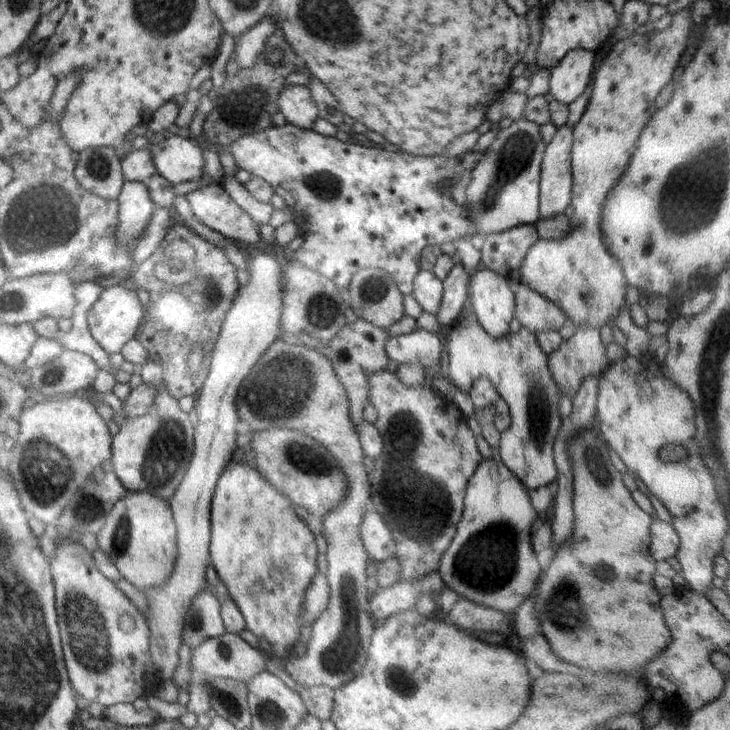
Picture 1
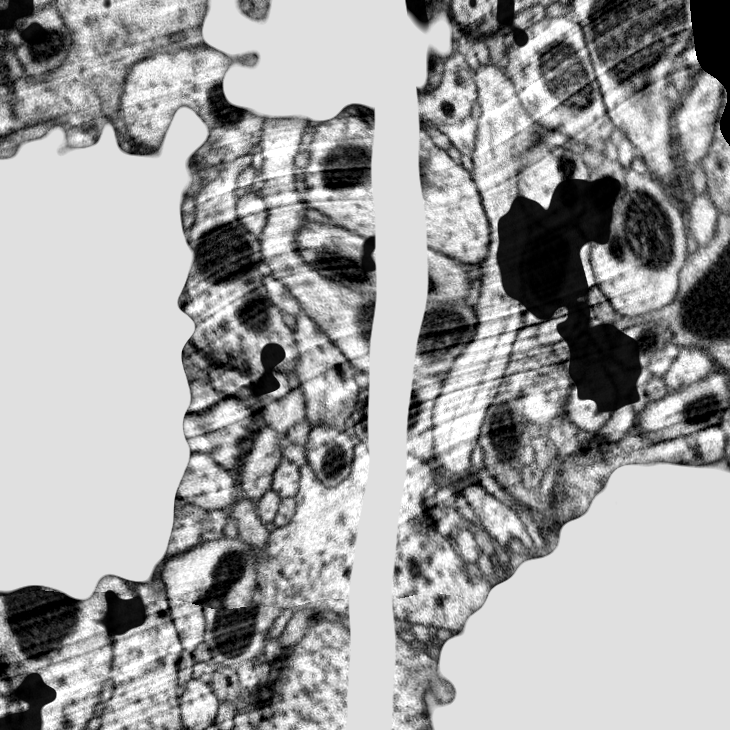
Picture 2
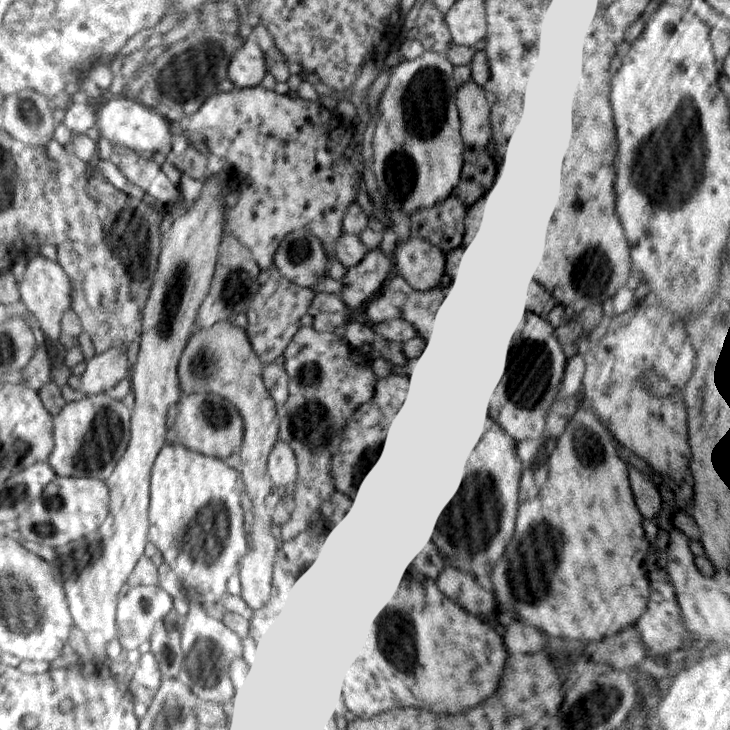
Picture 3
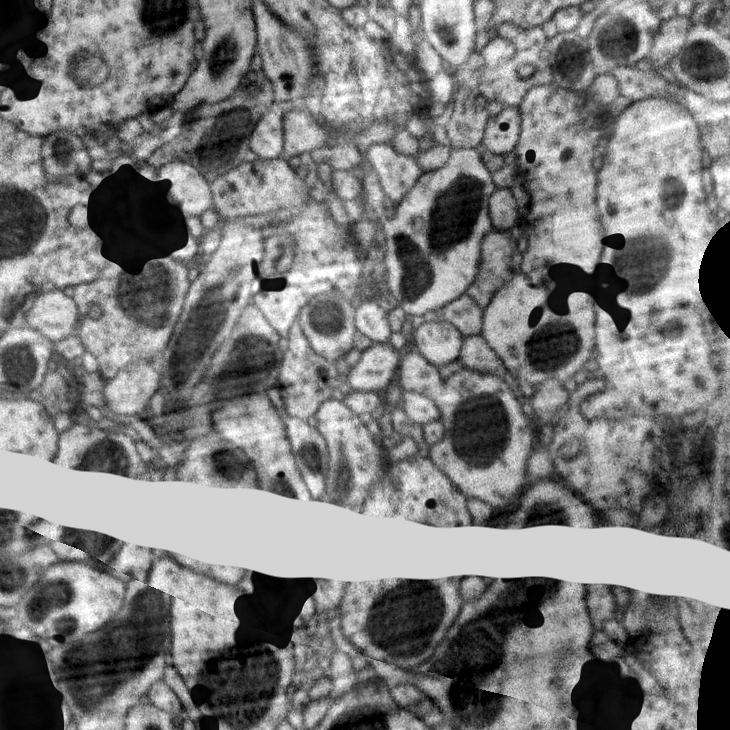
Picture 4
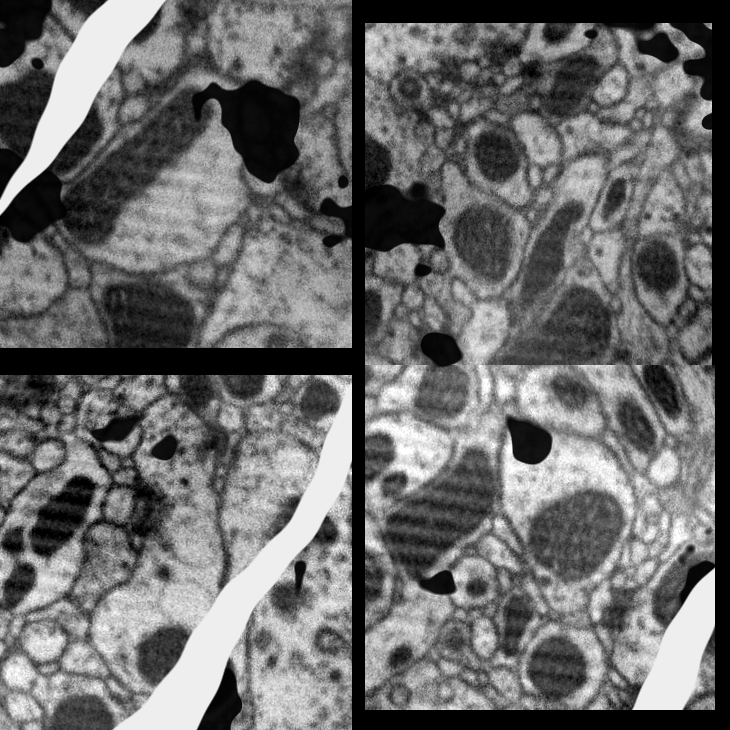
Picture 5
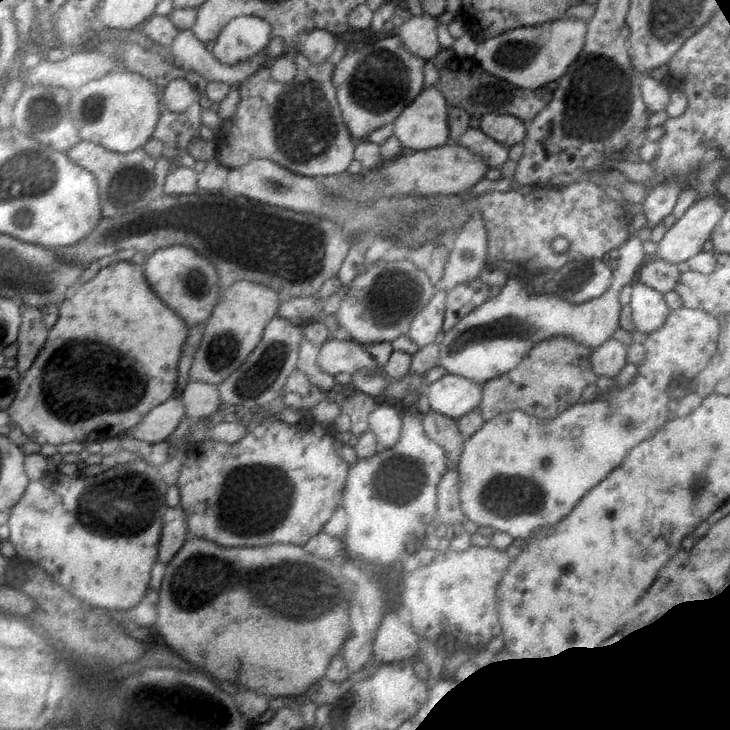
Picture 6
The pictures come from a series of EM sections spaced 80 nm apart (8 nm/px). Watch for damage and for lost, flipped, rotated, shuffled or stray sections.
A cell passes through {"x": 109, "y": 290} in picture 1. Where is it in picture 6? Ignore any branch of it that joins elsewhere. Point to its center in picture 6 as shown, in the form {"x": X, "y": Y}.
{"x": 244, "y": 37}

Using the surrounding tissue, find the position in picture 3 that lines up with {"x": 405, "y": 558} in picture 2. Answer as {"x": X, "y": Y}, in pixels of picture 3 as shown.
{"x": 266, "y": 154}

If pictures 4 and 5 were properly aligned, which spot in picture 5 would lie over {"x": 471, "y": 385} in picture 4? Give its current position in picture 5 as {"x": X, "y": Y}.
{"x": 71, "y": 686}

